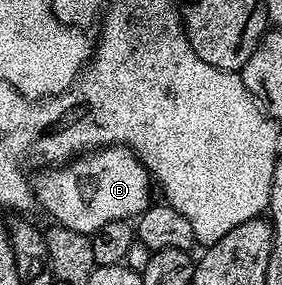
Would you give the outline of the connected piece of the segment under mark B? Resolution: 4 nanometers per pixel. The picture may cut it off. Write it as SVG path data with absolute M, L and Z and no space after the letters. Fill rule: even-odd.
M119 145L100 147L61 165L47 166L33 176L32 186L37 206L42 206L57 226L88 236L113 219L141 215L152 203L150 172L129 147Z

